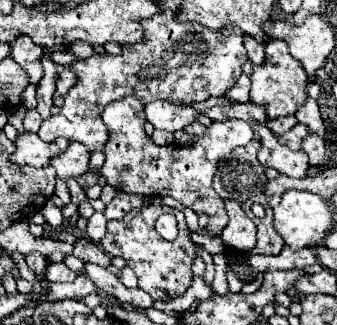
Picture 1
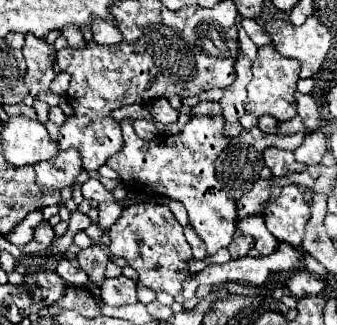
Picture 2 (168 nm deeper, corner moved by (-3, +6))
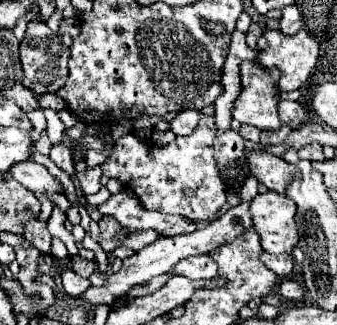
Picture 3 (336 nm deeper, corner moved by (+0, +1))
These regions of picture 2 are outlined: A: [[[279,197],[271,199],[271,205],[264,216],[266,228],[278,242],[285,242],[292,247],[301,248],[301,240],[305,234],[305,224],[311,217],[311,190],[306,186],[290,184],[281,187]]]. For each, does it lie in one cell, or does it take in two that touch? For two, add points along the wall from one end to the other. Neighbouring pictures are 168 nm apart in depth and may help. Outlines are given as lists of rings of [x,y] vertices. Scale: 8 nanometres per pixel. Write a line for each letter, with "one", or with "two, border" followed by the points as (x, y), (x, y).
A: one

